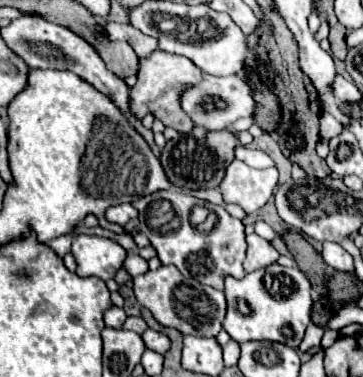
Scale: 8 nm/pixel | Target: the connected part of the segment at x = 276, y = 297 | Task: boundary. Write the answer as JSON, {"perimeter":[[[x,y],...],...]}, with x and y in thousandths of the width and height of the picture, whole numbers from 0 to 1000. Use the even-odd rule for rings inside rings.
{"perimeter":[[[747,700],[736,711],[697,716],[675,727],[669,737],[620,737],[620,790],[625,790],[625,838],[614,849],[614,870],[625,886],[669,912],[686,902],[752,902],[752,907],[780,907],[802,923],[818,923],[835,902],[840,870],[857,854],[857,753],[840,737],[840,727],[824,711],[785,711],[769,700]],[[653,796],[675,796],[691,817],[686,838],[669,838],[653,822]],[[796,865],[807,875],[807,891],[791,897],[780,891],[780,870]]]}

